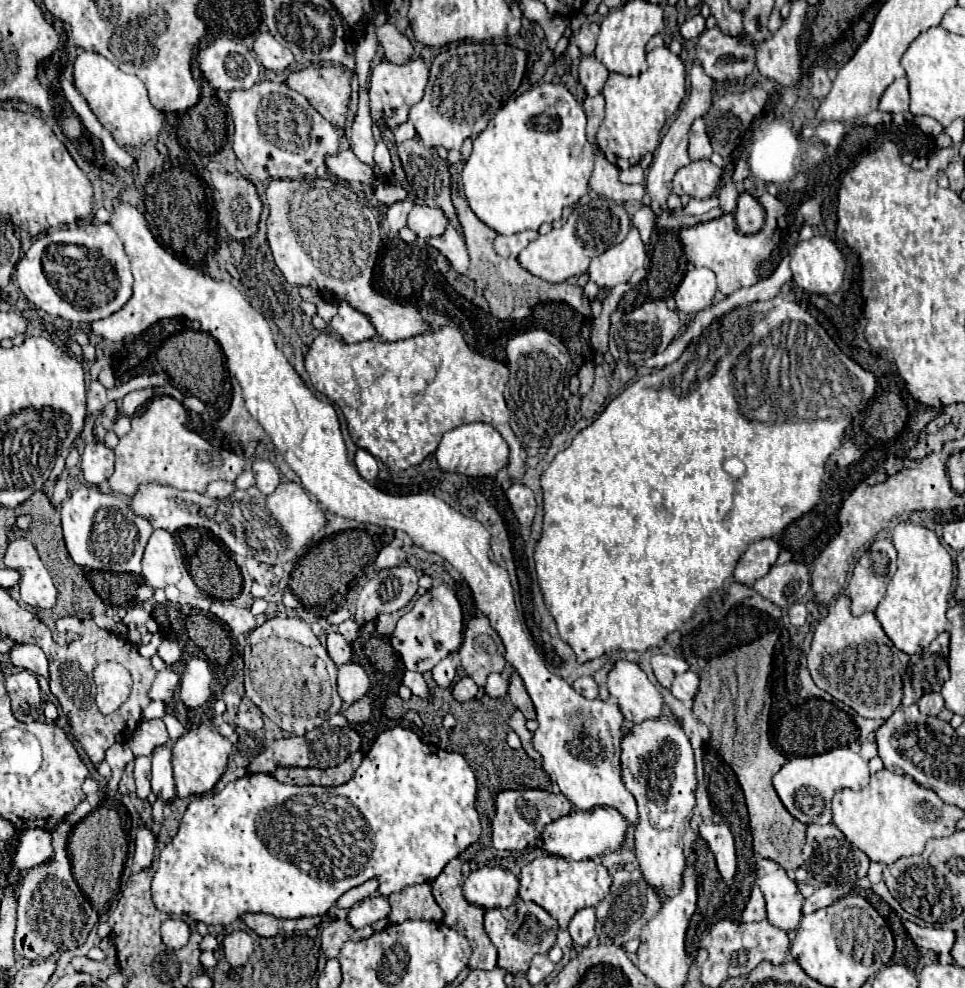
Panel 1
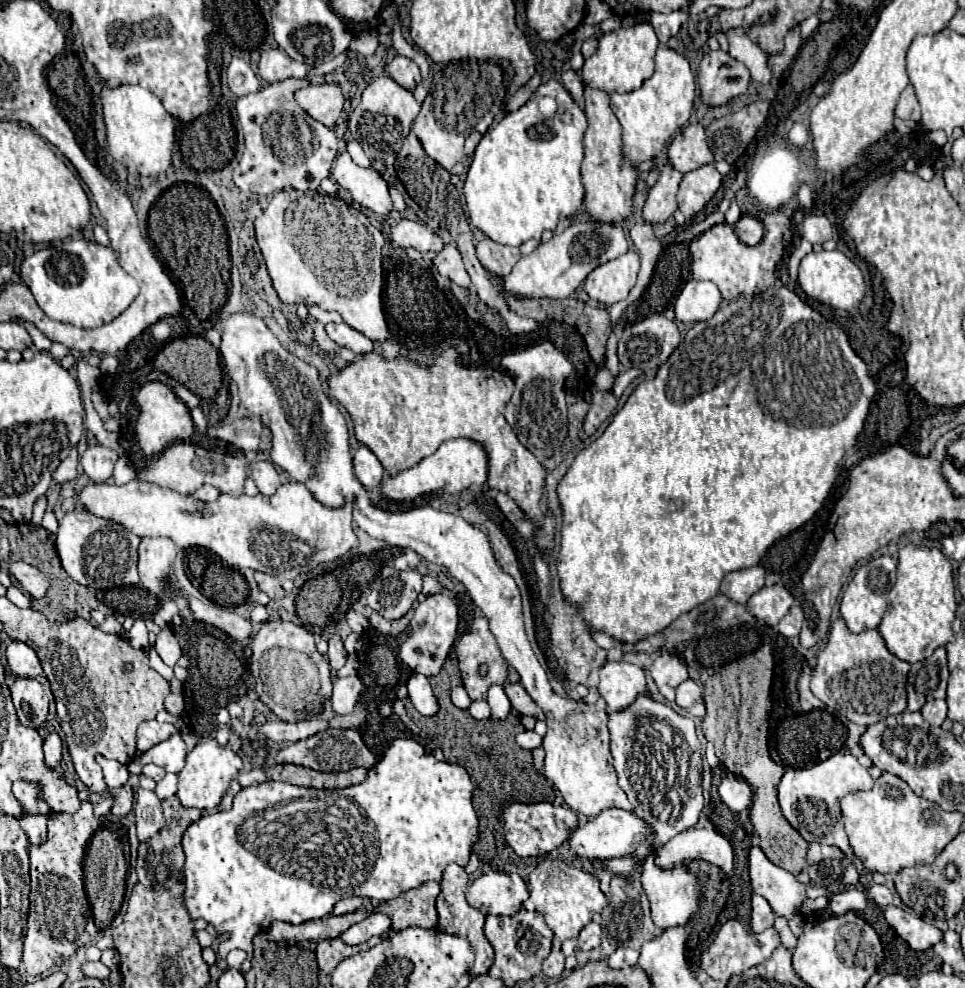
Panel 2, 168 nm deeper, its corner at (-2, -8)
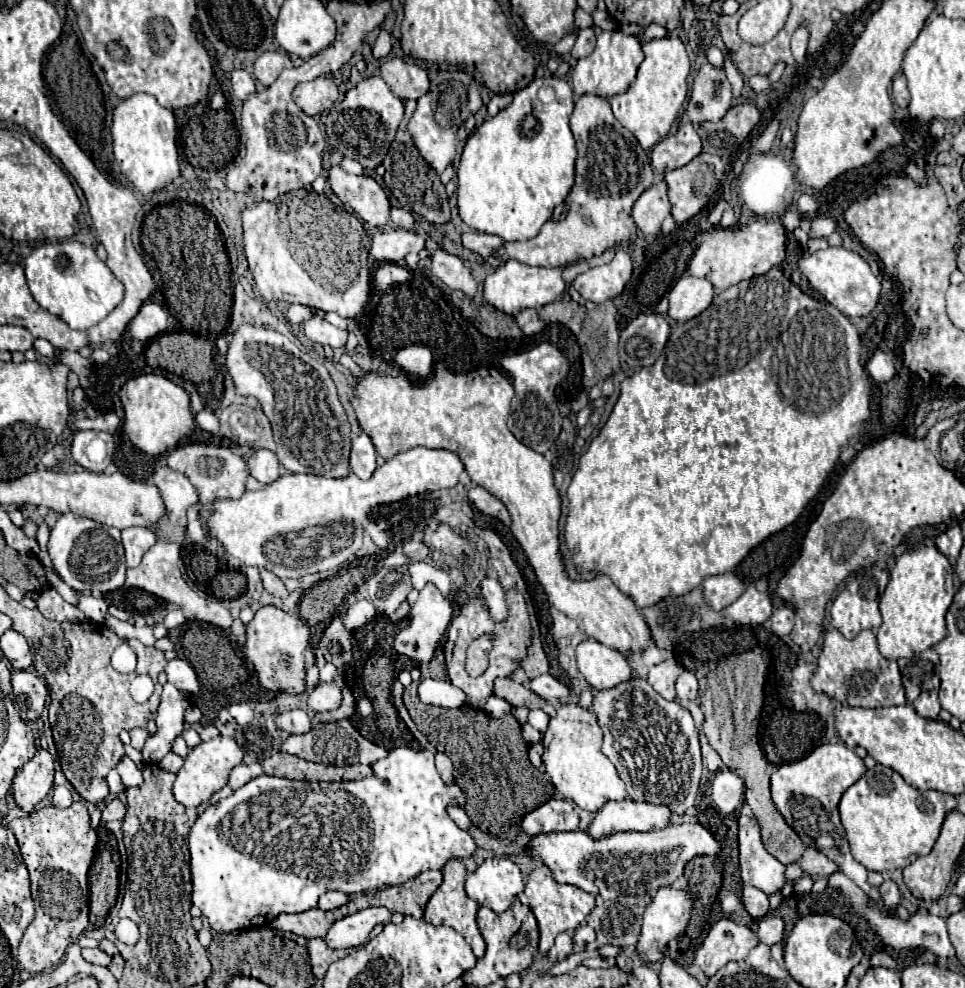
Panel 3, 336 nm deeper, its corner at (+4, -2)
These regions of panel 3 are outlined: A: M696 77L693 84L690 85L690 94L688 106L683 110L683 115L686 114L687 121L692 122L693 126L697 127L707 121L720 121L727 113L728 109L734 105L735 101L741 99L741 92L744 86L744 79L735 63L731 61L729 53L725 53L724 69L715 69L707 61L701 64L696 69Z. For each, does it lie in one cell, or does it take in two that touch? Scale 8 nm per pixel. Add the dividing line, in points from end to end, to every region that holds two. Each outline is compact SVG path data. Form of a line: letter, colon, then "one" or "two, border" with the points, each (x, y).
A: two, border (722, 70), (725, 72), (727, 81), (730, 84), (734, 101)

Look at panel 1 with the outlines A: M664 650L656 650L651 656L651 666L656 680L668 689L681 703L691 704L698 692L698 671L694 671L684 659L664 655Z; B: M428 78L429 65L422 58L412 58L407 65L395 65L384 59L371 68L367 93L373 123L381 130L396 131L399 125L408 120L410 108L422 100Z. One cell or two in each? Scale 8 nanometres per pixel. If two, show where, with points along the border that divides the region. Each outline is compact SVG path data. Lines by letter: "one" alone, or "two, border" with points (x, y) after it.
A: two, border (690, 668), (679, 673), (672, 680), (670, 689)
B: one

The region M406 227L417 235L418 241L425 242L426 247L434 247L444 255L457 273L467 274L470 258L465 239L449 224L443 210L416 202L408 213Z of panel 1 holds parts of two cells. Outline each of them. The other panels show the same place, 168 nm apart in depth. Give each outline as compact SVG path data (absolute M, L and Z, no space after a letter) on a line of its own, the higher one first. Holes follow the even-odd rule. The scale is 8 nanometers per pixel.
M420 202L413 204L406 220L406 227L417 235L420 242L443 235L448 225L449 221L443 210L427 207Z
M449 224L443 235L431 237L425 241L425 245L434 247L441 255L444 255L452 268L462 275L467 274L470 264L468 250L465 239L456 232L454 226Z

